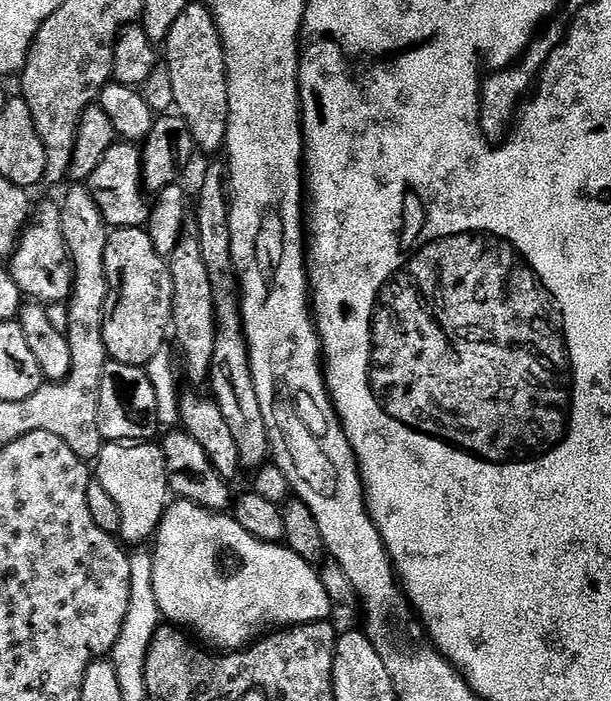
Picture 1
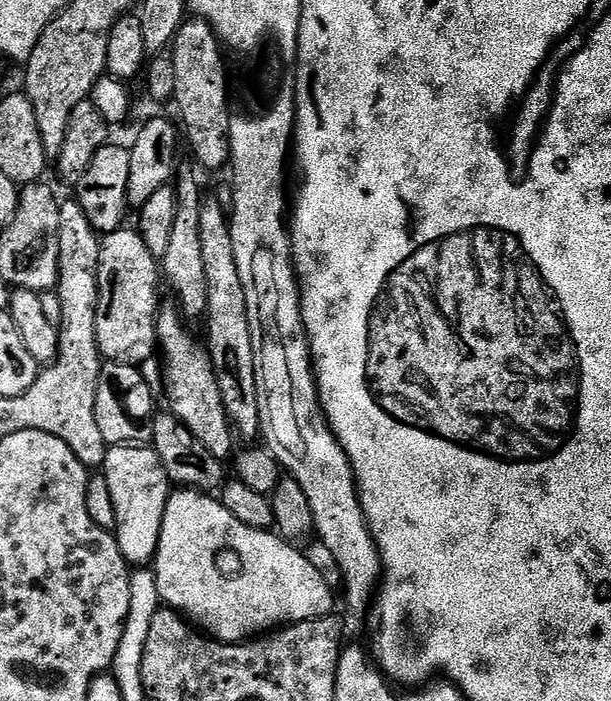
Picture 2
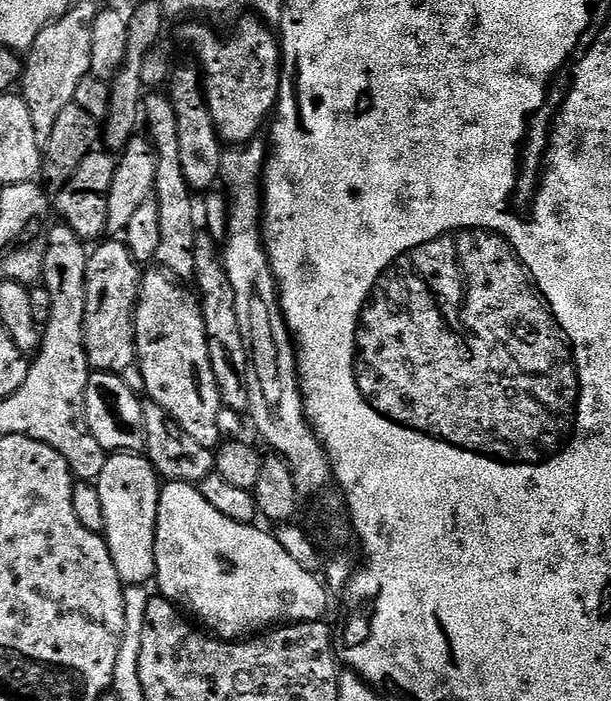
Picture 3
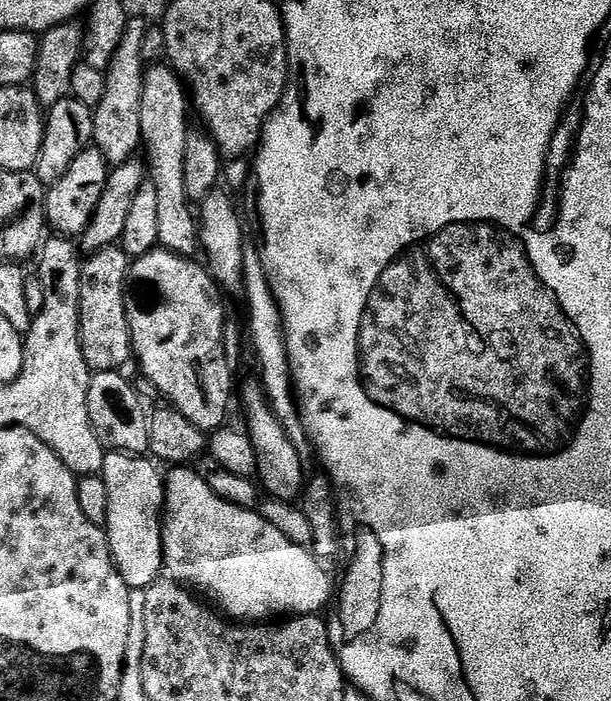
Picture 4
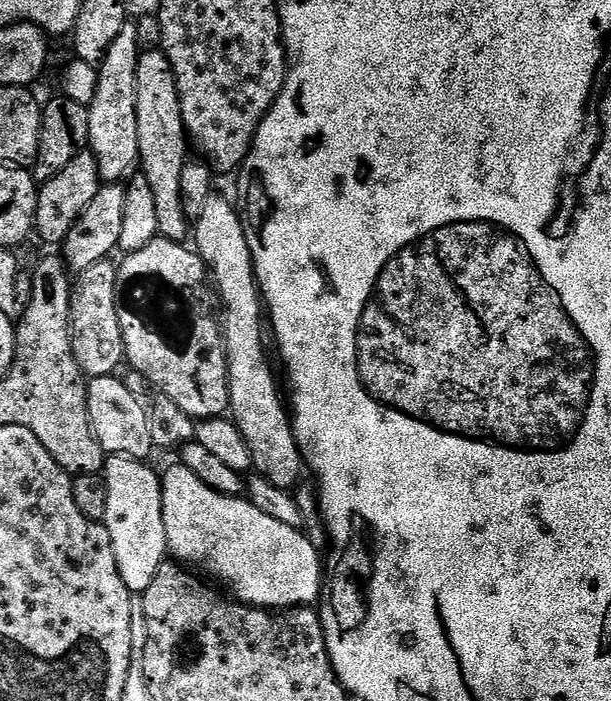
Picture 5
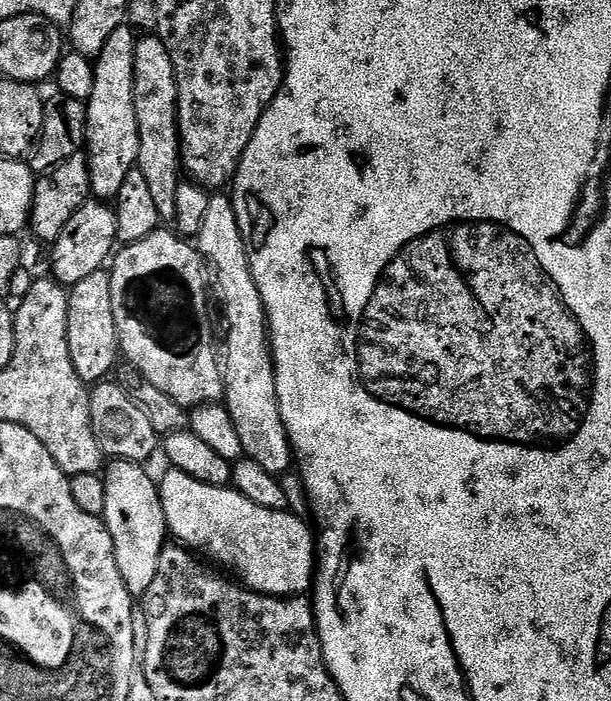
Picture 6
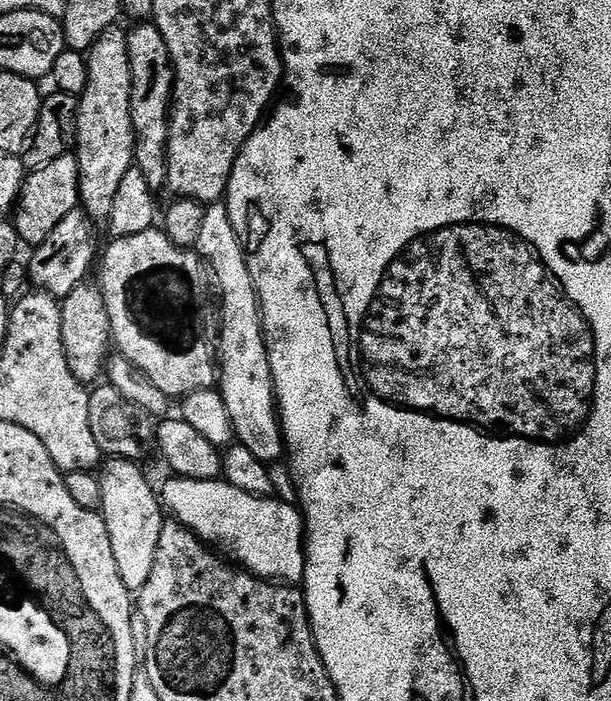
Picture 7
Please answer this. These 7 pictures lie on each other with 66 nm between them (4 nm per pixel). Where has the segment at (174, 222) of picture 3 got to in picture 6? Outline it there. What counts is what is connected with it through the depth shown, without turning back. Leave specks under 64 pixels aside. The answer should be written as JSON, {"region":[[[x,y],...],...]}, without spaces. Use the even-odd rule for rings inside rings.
{"region":[[[144,34],[136,41],[134,50],[134,114],[138,122],[138,158],[136,167],[142,170],[158,209],[161,221],[175,221],[174,206],[178,199],[178,186],[182,183],[180,162],[180,131],[176,121],[176,75],[170,50],[155,34]]]}

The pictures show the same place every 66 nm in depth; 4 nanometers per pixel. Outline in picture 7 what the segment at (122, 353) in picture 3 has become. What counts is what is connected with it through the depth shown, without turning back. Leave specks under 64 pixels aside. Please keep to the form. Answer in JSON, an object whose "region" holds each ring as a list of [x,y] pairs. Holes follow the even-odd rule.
{"region":[[[95,283],[79,284],[60,300],[60,313],[62,350],[66,350],[66,366],[70,366],[70,374],[74,374],[80,384],[95,385],[99,381],[96,379],[105,375],[110,349],[113,347],[110,314],[106,310],[104,296]]]}

